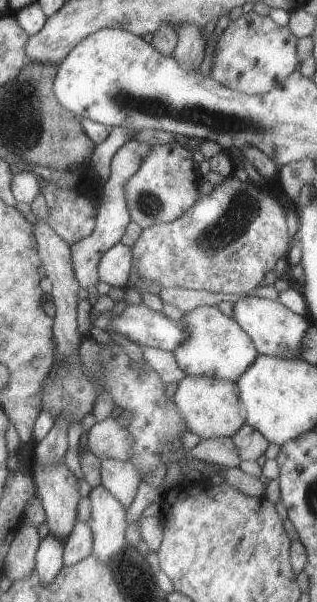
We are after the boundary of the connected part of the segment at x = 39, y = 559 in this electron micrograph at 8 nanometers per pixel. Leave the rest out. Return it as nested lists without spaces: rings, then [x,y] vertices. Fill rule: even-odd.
[[[47,534],[38,544],[36,550],[35,562],[33,565],[34,573],[37,578],[47,584],[58,573],[63,566],[63,547],[65,541]]]

